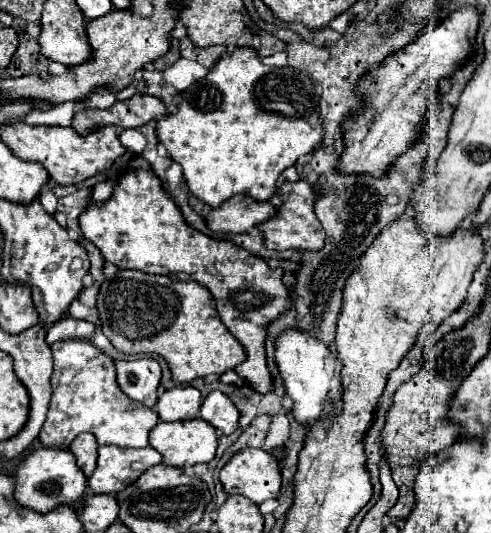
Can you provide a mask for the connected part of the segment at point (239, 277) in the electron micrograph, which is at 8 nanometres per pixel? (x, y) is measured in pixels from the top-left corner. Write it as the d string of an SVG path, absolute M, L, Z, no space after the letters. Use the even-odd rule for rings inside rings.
M152 170L126 172L114 186L112 198L104 206L90 204L80 216L82 234L102 252L104 260L128 270L146 274L166 274L182 282L194 280L206 286L232 336L246 348L246 360L236 372L260 394L272 392L272 376L266 366L266 332L270 322L288 312L292 298L282 282L282 268L270 268L266 260L248 254L230 240L208 238L186 224L174 198L164 192Z

